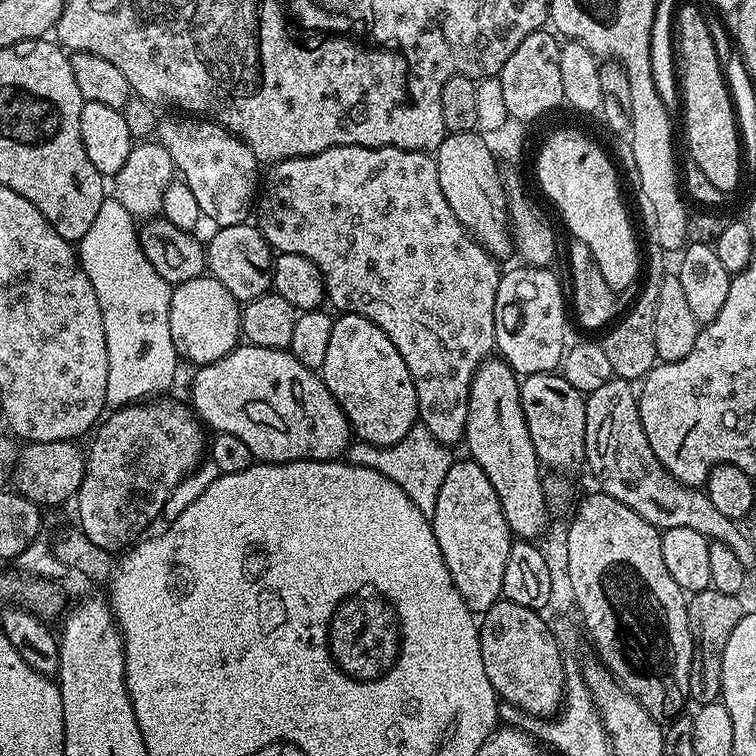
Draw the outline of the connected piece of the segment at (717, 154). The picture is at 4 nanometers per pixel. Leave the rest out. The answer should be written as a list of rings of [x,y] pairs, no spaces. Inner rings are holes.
[[[681,3],[676,10],[674,35],[680,82],[680,103],[682,117],[684,116],[684,140],[688,143],[687,155],[694,162],[698,162],[698,170],[702,170],[702,174],[706,174],[706,178],[710,178],[712,185],[718,186],[721,194],[728,194],[740,184],[740,172],[742,173],[741,139],[736,123],[735,106],[732,104],[728,84],[724,79],[724,66],[715,50],[714,40],[711,38],[709,17],[706,18],[700,13],[698,5]]]

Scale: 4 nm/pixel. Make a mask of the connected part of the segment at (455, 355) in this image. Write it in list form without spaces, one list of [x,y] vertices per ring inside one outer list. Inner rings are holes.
[[[338,146],[330,150],[322,150],[313,156],[299,156],[289,160],[281,160],[279,164],[271,165],[272,172],[262,184],[258,196],[260,204],[260,220],[258,227],[261,234],[268,240],[277,253],[302,254],[302,258],[310,258],[324,279],[324,295],[327,303],[337,313],[358,314],[362,318],[370,318],[374,326],[378,326],[398,346],[398,354],[402,354],[402,362],[406,362],[406,370],[410,370],[410,378],[414,378],[416,391],[416,414],[419,423],[438,442],[449,446],[458,445],[464,439],[466,414],[468,413],[468,395],[474,374],[485,360],[493,355],[496,347],[494,334],[494,298],[498,294],[498,282],[502,275],[497,257],[491,256],[480,243],[462,226],[450,210],[450,202],[446,202],[446,194],[442,194],[442,185],[438,182],[438,166],[435,159],[427,152],[402,150],[401,148],[367,148],[366,146]]]

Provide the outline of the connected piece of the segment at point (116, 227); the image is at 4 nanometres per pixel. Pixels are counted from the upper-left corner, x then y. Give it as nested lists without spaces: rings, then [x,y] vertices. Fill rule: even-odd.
[[[106,196],[93,225],[76,246],[84,273],[90,278],[103,314],[109,377],[107,405],[112,408],[161,397],[175,378],[180,359],[170,335],[173,287],[150,264],[141,248],[139,227],[115,196]]]

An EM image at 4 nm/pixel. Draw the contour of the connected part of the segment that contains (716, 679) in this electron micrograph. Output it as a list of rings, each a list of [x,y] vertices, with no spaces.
[[[708,587],[701,592],[693,592],[687,597],[688,629],[692,635],[692,661],[690,662],[690,686],[688,694],[693,705],[715,704],[720,700],[722,690],[722,654],[730,633],[744,617],[746,605],[740,596],[722,594],[722,590]]]

